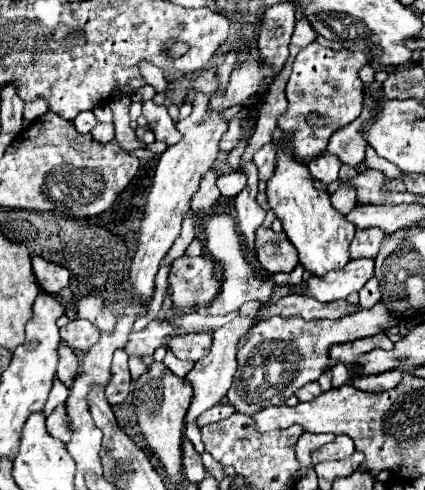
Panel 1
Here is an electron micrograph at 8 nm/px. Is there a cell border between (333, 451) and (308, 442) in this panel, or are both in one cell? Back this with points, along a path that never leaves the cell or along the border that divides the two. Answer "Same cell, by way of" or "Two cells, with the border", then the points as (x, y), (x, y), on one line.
Two cells, with the border (312, 465), (311, 454), (315, 450), (317, 450), (317, 448), (330, 444), (333, 441), (333, 438), (335, 438), (335, 436)

